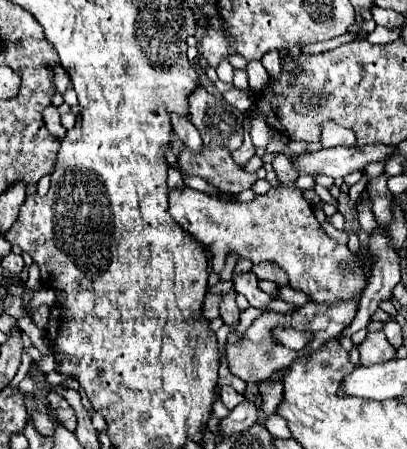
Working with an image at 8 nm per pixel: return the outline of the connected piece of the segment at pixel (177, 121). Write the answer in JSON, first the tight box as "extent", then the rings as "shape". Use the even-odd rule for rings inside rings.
{"extent":[170,114,202,150],"shape":[[[170,114],[170,120],[172,120],[172,128],[176,130],[176,134],[182,138],[182,142],[186,146],[190,146],[192,150],[198,150],[198,146],[202,146],[202,138],[200,138],[196,126],[186,116]]]}

